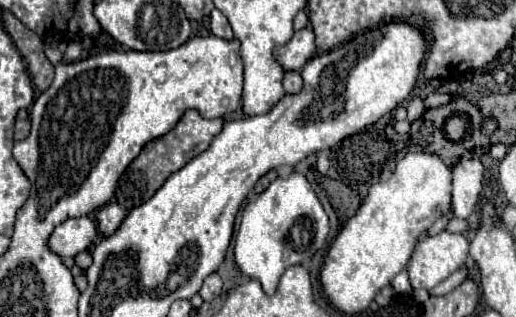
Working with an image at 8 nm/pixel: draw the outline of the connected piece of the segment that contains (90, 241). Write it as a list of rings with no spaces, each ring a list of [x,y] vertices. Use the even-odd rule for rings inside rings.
[[[92,217],[68,219],[58,225],[50,237],[50,247],[60,257],[76,257],[90,249],[98,237],[98,225]]]

